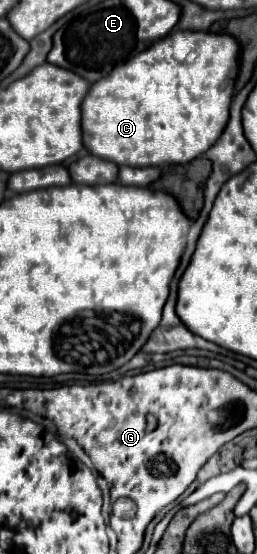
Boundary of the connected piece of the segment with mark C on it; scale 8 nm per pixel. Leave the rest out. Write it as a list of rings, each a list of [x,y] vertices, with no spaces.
[[[172,30],[166,38],[154,42],[148,50],[140,52],[132,60],[116,66],[108,76],[102,80],[94,82],[82,102],[82,142],[86,150],[98,158],[110,160],[118,166],[158,166],[158,164],[184,164],[194,160],[196,156],[204,154],[220,136],[224,130],[224,124],[228,122],[228,108],[232,100],[232,90],[234,90],[234,76],[238,72],[238,42],[232,36],[224,34],[206,34],[206,32],[182,32],[182,30]]]

